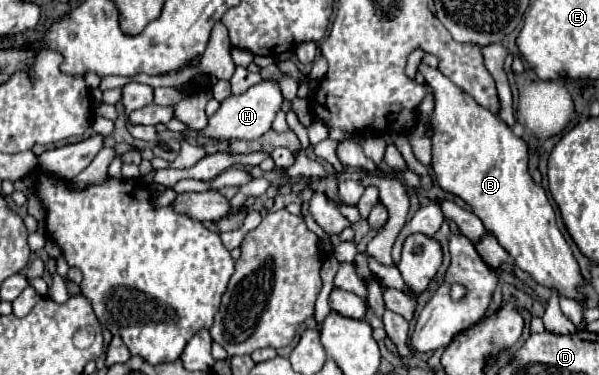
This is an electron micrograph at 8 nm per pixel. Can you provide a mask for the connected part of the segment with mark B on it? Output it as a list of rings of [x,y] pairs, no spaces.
[[[423,61],[419,63],[419,73],[425,77],[425,83],[433,89],[435,97],[435,107],[431,113],[431,141],[433,141],[433,161],[431,167],[435,171],[437,183],[441,189],[447,189],[449,193],[461,197],[467,201],[473,209],[473,213],[483,221],[485,229],[491,231],[503,249],[511,255],[511,259],[521,267],[523,271],[531,273],[531,277],[547,287],[559,289],[559,295],[571,297],[571,299],[581,299],[577,287],[581,285],[583,277],[579,275],[579,265],[563,237],[563,233],[557,227],[555,221],[555,209],[551,207],[547,193],[541,185],[537,185],[529,171],[527,171],[527,143],[513,135],[509,125],[501,121],[501,117],[485,107],[481,107],[469,93],[461,91],[449,77],[445,77],[439,69],[433,69],[425,65]]]

